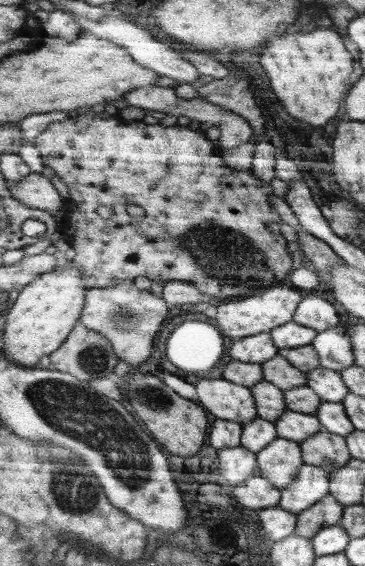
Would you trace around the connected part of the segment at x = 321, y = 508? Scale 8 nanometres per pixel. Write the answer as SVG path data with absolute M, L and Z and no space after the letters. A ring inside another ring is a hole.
M327 494L298 515L297 528L294 530L294 534L310 539L319 530L327 526L338 525L342 518L343 508L343 505L333 496Z

